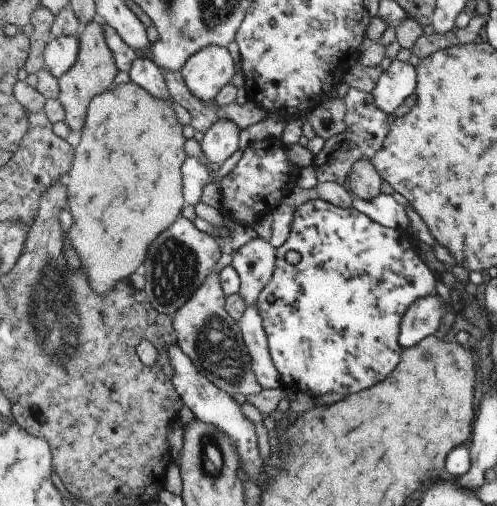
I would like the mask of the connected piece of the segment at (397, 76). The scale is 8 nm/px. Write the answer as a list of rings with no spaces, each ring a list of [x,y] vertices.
[[[396,59],[381,74],[372,94],[377,108],[391,115],[402,106],[408,96],[416,94],[417,88],[416,66]]]

